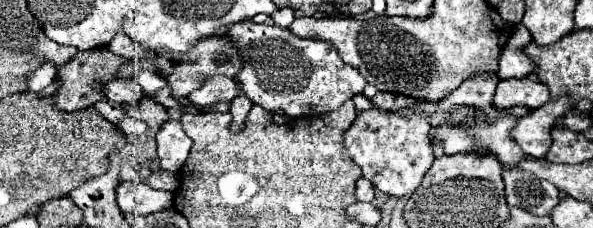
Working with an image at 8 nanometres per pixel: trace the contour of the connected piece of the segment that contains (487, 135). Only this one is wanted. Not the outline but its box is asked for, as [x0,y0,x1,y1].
[432,108,528,168]

